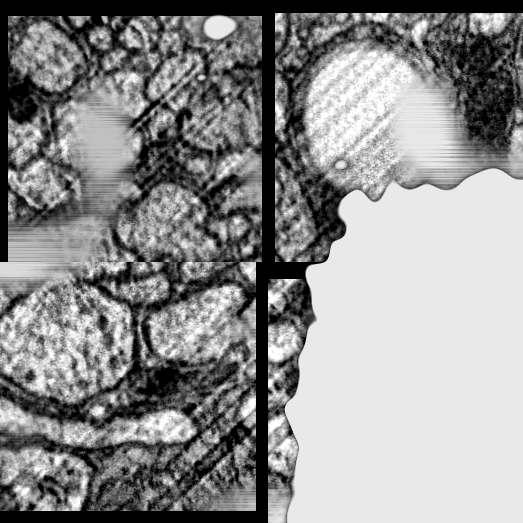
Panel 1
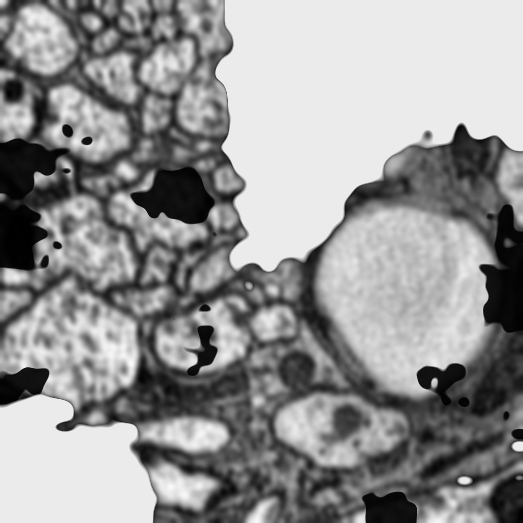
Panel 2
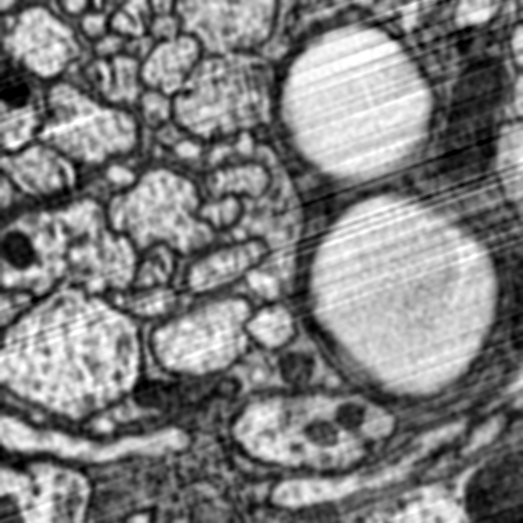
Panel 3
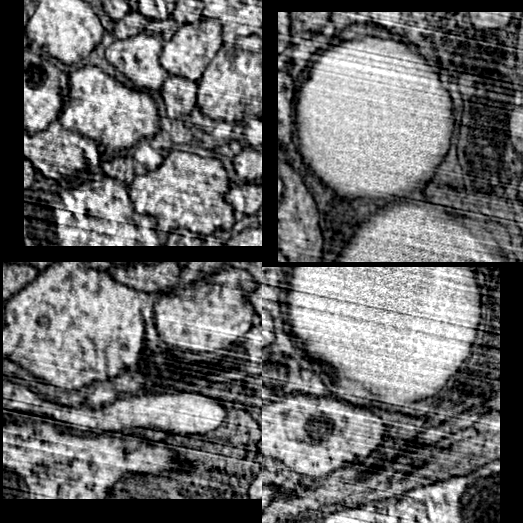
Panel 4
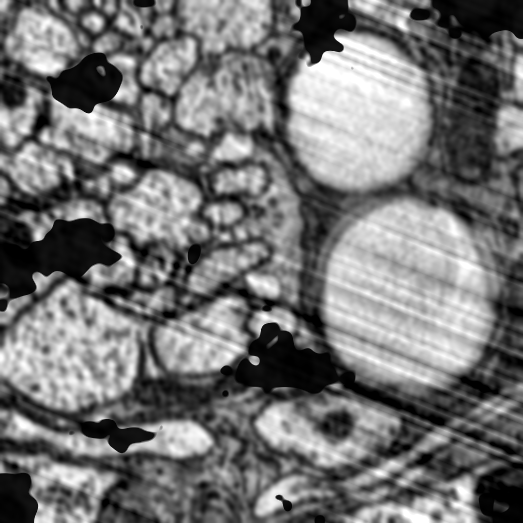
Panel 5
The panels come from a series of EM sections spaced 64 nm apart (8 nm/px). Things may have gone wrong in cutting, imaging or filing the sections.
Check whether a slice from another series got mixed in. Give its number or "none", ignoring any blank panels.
none

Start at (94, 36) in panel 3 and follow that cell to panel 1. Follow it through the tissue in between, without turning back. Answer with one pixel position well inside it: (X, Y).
(102, 39)

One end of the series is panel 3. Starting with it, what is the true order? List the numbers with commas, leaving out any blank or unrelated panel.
3, 1, 5, 4, 2

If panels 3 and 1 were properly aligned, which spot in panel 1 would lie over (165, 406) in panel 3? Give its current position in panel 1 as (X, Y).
(159, 394)

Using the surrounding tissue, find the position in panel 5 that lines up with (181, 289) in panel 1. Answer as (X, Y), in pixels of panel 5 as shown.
(187, 301)

